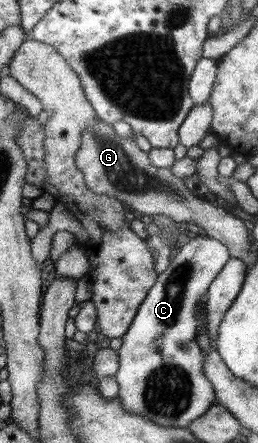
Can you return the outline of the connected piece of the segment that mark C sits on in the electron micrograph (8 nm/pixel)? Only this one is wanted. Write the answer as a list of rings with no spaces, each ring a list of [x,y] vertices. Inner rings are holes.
[[[199,236],[190,240],[171,258],[169,268],[157,276],[153,287],[138,307],[129,329],[122,337],[123,343],[118,352],[119,369],[116,371],[119,385],[118,396],[127,411],[143,416],[150,422],[163,427],[182,427],[201,417],[216,403],[213,384],[204,372],[204,355],[197,344],[196,309],[204,300],[213,280],[232,257],[225,245],[208,236]]]

